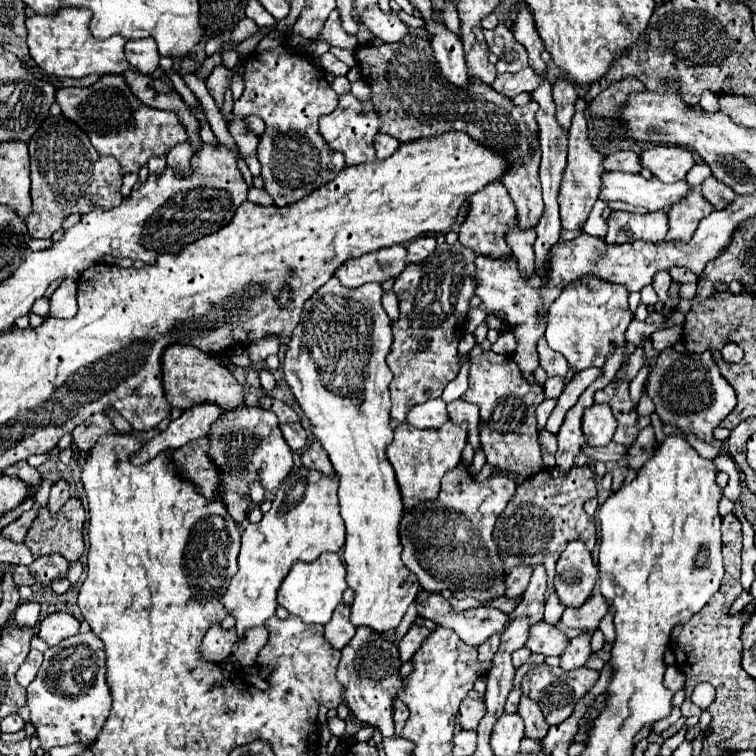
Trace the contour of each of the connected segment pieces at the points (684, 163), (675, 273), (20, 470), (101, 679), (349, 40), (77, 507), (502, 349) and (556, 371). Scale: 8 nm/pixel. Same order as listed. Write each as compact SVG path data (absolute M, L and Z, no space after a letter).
M655 146L639 154L641 166L647 168L653 176L659 176L665 184L679 182L693 168L693 154L679 146Z
M671 268L669 270L669 276L675 280L675 282L696 282L697 277L691 270L685 270L685 268Z
M25 460L23 462L19 462L19 464L13 464L11 468L7 468L7 472L5 472L7 476L15 476L15 478L21 478L21 480L25 480L25 482L29 482L35 490L33 490L33 494L37 492L37 488L39 488L39 484L41 484L41 476L39 476L39 472L33 468L33 466L29 466Z
M93 632L75 634L45 652L37 678L27 686L31 722L45 752L53 746L67 746L75 742L85 746L93 744L111 712L111 694L105 672L103 642Z
M333 10L321 30L319 40L329 42L331 46L339 46L345 50L355 50L357 48L357 36L347 36L347 32L343 32L341 28L341 20L339 20L339 10Z
M79 498L67 500L55 516L51 516L45 506L31 524L25 536L25 546L35 558L55 552L67 560L79 560L83 554L83 522L85 510Z
M505 330L505 332L499 334L499 338L497 338L497 342L493 344L491 350L497 352L497 354L507 354L507 356L511 356L511 352L515 352L515 344L517 344L517 340L515 340L513 332L511 332L511 330Z
M539 340L537 352L539 352L539 364L541 364L541 368L545 368L547 376L565 376L567 374L567 360L563 360L563 356L559 356L559 352L551 350L545 340Z

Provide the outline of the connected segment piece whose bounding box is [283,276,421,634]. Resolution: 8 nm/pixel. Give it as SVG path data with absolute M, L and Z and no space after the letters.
M333 276L303 308L303 316L291 334L291 342L283 360L283 376L291 388L297 404L311 422L313 436L323 444L333 468L339 474L339 506L347 528L347 542L343 546L343 562L347 566L347 584L355 598L351 604L351 624L355 628L367 626L377 634L391 632L399 626L409 604L421 590L419 580L411 576L401 562L399 522L403 516L403 500L395 480L395 472L385 456L385 448L393 440L389 382L393 378L385 358L391 350L391 320L381 306L381 284L365 284L349 290Z

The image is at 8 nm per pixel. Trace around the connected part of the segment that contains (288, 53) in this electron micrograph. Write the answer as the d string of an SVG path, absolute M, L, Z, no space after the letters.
M287 44L277 50L255 52L249 56L243 78L245 92L235 102L233 112L257 114L267 126L257 148L263 190L279 208L299 202L311 194L311 190L327 184L345 168L345 156L335 154L319 132L319 118L335 110L337 94L325 80L325 74Z

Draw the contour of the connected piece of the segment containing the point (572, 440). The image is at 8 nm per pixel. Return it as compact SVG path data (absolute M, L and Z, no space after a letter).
M591 384L579 398L579 402L567 412L565 422L557 434L557 442L559 442L559 450L557 450L557 466L567 472L571 470L571 466L575 464L575 456L579 454L581 446L585 444L583 440L583 430L581 430L581 416L583 410L589 408L593 404L593 394L595 394L595 386Z

